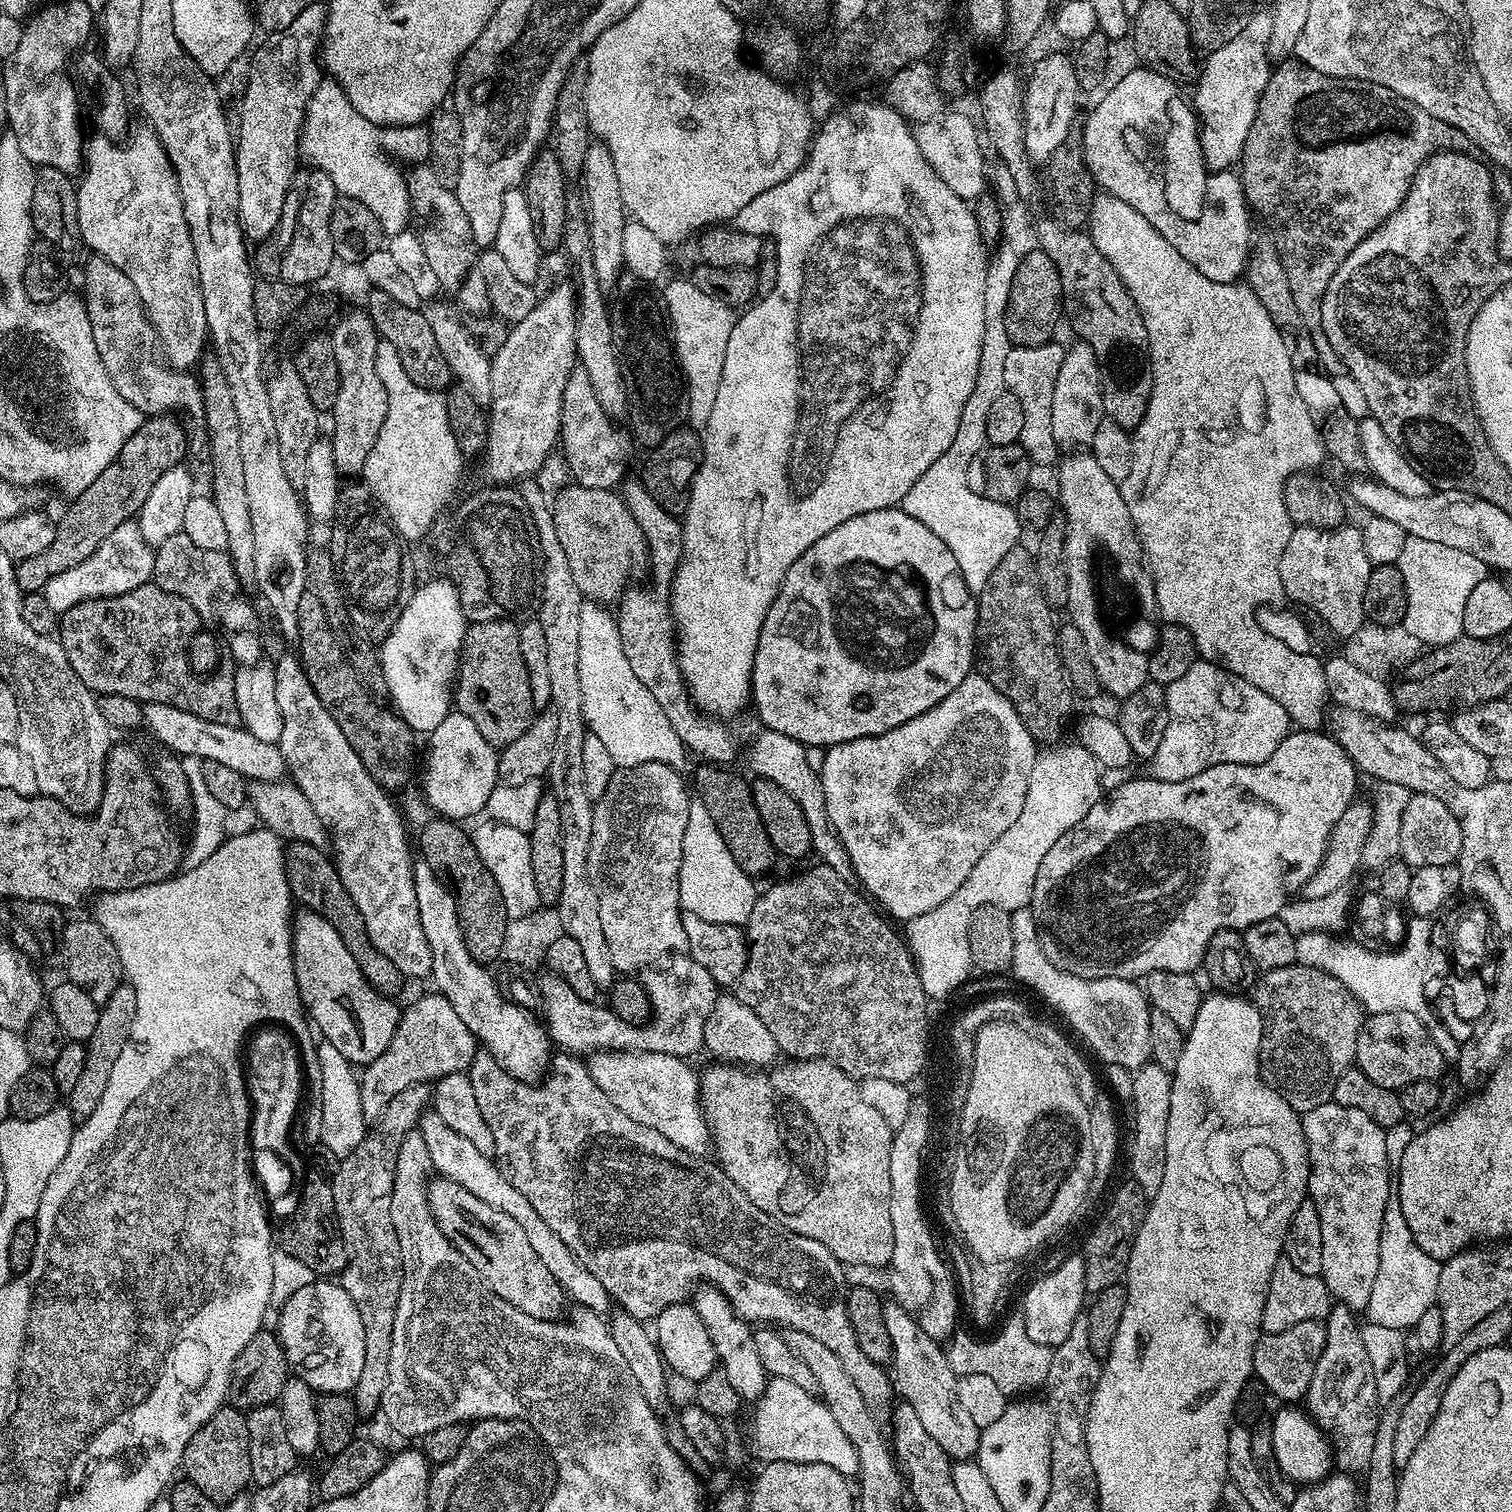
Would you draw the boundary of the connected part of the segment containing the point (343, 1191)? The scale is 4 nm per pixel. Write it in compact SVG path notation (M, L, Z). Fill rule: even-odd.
M415 1084L406 1090L402 1090L402 1094L394 1094L394 1098L390 1098L390 1102L386 1102L386 1110L382 1110L382 1114L376 1121L365 1131L362 1142L356 1147L351 1154L343 1157L339 1161L340 1164L336 1168L336 1173L330 1176L332 1193L334 1194L334 1206L336 1207L336 1215L334 1223L338 1229L338 1234L342 1238L342 1242L346 1246L346 1256L348 1261L344 1267L344 1271L338 1277L338 1283L346 1290L346 1294L350 1294L350 1298L354 1298L354 1306L358 1306L358 1314L362 1314L362 1330L366 1330L366 1362L362 1365L362 1378L358 1378L354 1389L354 1401L357 1413L361 1417L368 1416L373 1411L374 1413L380 1407L380 1399L382 1398L382 1390L386 1386L386 1374L390 1364L390 1342L394 1334L394 1314L398 1306L398 1294L400 1293L400 1247L398 1246L398 1234L394 1230L394 1222L390 1218L390 1194L394 1194L394 1170L398 1166L398 1146L402 1146L402 1138L406 1138L406 1134L410 1134L420 1123L422 1113L429 1107L430 1104L430 1088L428 1084Z

